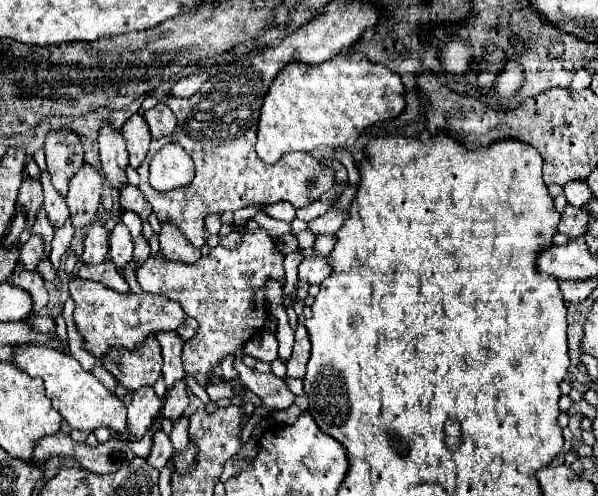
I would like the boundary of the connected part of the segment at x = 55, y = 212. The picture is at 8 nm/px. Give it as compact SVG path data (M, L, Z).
M44 172L40 176L40 182L44 186L44 210L48 214L48 220L52 224L52 228L62 228L64 222L68 220L68 208L64 198L54 190L54 186L50 184L50 176L48 172Z

